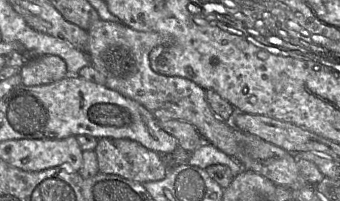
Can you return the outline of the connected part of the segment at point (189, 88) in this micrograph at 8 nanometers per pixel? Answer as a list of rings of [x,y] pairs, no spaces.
[[[99,20],[88,30],[87,56],[90,65],[105,78],[105,86],[143,105],[158,121],[180,120],[192,124],[204,141],[238,160],[241,144],[238,130],[219,119],[211,110],[202,87],[183,77],[165,76],[151,68],[150,52],[157,46],[171,44],[171,37],[158,32],[136,31],[121,22]]]

